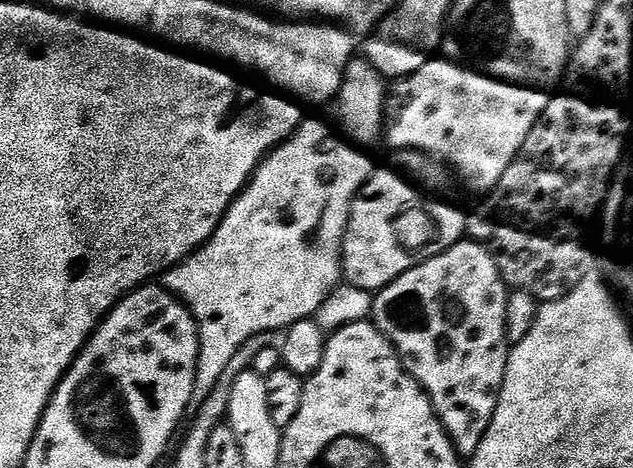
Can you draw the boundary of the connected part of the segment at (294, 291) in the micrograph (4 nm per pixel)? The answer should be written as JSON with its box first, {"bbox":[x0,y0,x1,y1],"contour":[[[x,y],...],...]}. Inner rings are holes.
{"bbox":[165,60,387,406],"contour":[[[351,60],[344,70],[338,95],[329,106],[334,125],[322,117],[307,116],[287,141],[262,158],[253,177],[235,197],[210,240],[179,265],[165,270],[165,288],[190,310],[198,327],[195,406],[204,403],[224,367],[228,367],[232,355],[240,352],[253,337],[270,333],[273,329],[285,331],[298,321],[313,318],[314,312],[339,284],[342,238],[346,235],[346,224],[350,218],[349,208],[362,186],[371,180],[376,168],[376,162],[370,158],[370,148],[380,141],[384,133],[387,96],[387,82],[375,72],[370,62]]]}

